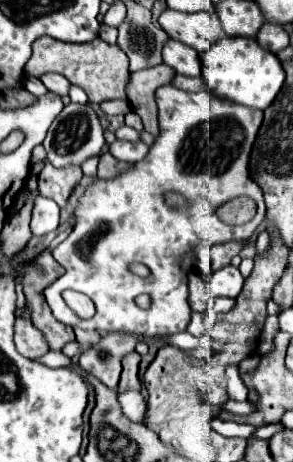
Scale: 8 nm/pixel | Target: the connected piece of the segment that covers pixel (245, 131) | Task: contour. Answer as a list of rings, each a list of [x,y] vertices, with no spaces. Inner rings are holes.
[[[162,86],[156,90],[156,102],[158,102],[158,120],[160,120],[160,136],[156,138],[154,146],[150,148],[148,156],[124,172],[124,176],[116,176],[116,180],[96,180],[80,200],[80,206],[76,208],[76,226],[70,232],[70,236],[58,244],[52,250],[54,260],[64,266],[64,274],[58,276],[46,290],[46,302],[54,314],[56,320],[82,330],[96,330],[100,334],[108,332],[126,332],[136,334],[144,338],[156,338],[166,334],[184,332],[190,322],[190,306],[188,306],[188,278],[186,272],[180,266],[180,258],[188,254],[198,242],[206,242],[208,246],[214,246],[216,242],[242,242],[254,234],[254,230],[264,220],[264,198],[260,188],[250,180],[248,176],[248,156],[252,150],[252,144],[256,140],[256,132],[262,124],[262,112],[254,108],[244,108],[240,104],[216,98],[208,90],[200,92],[184,92],[174,86]],[[166,192],[180,192],[188,200],[186,210],[172,210],[164,204]],[[238,196],[250,196],[258,210],[256,216],[246,222],[244,226],[228,226],[216,216],[216,208],[232,198]],[[140,262],[150,268],[148,278],[140,278],[134,272],[130,272],[130,264]],[[72,288],[88,294],[96,304],[96,314],[90,320],[82,320],[76,316],[74,310],[70,310],[64,304],[62,290]],[[138,294],[150,294],[152,306],[148,310],[142,310],[136,306],[134,298]]]

